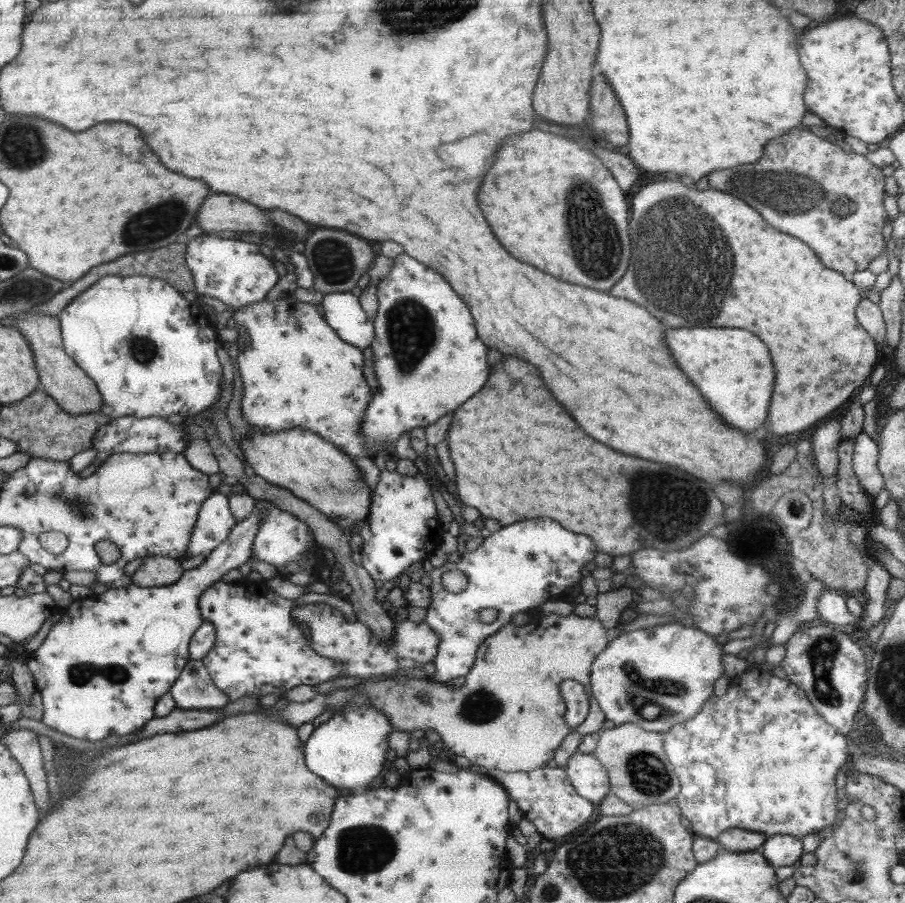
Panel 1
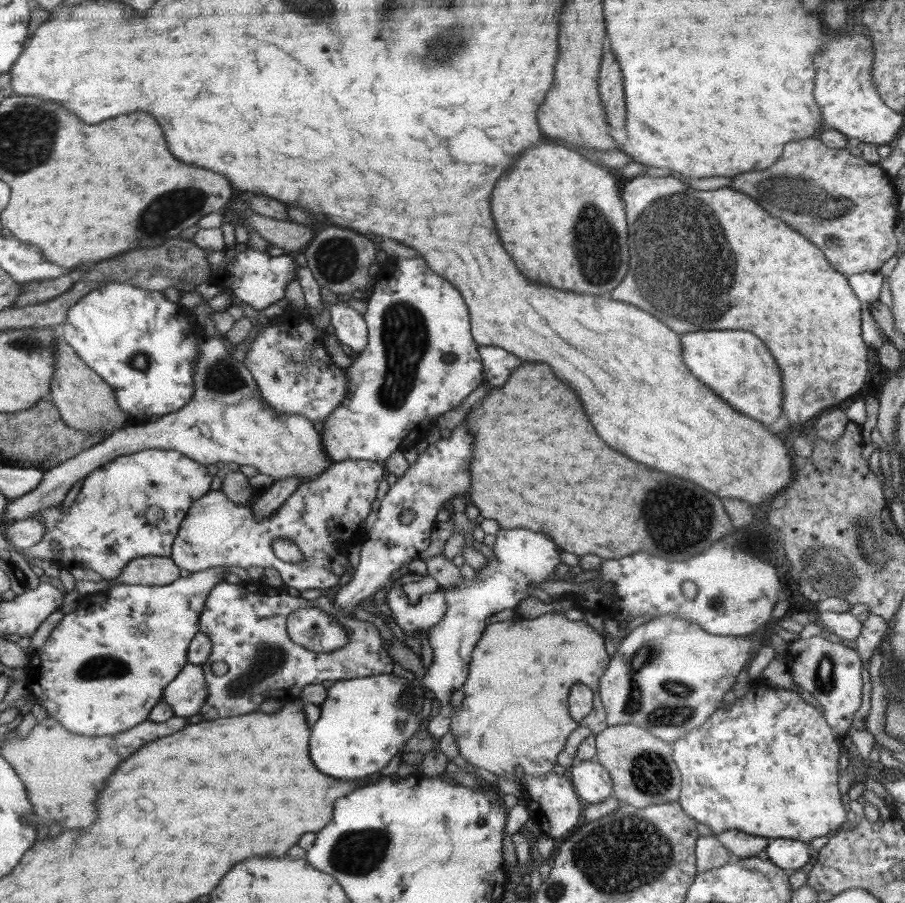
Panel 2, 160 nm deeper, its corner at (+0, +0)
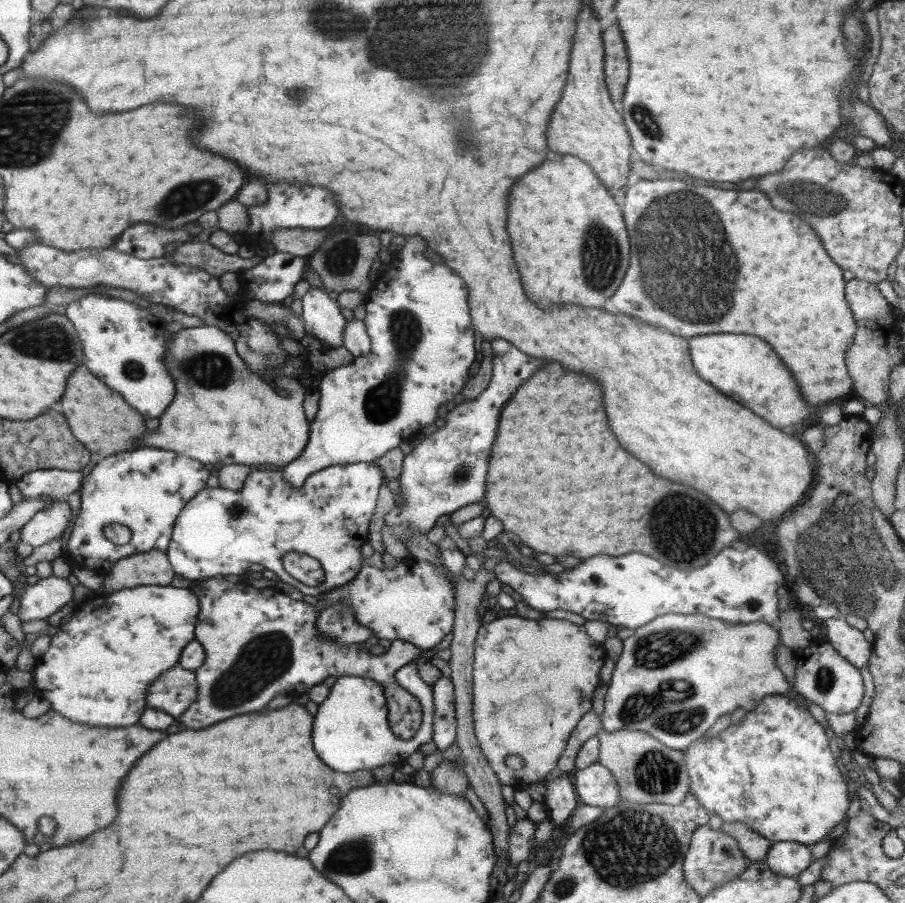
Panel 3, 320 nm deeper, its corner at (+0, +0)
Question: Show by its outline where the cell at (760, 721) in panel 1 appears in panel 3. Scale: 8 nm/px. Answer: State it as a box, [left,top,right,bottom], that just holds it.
[685,694,851,846]

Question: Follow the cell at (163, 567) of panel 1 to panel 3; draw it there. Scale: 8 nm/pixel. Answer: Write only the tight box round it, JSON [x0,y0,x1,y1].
[100,549,176,596]

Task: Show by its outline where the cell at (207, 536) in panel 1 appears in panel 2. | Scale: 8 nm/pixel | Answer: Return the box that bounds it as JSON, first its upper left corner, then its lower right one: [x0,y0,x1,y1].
[169,460,384,591]

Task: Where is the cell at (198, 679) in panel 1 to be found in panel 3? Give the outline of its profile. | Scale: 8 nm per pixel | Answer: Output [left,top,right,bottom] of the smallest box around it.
[146,664,197,717]

